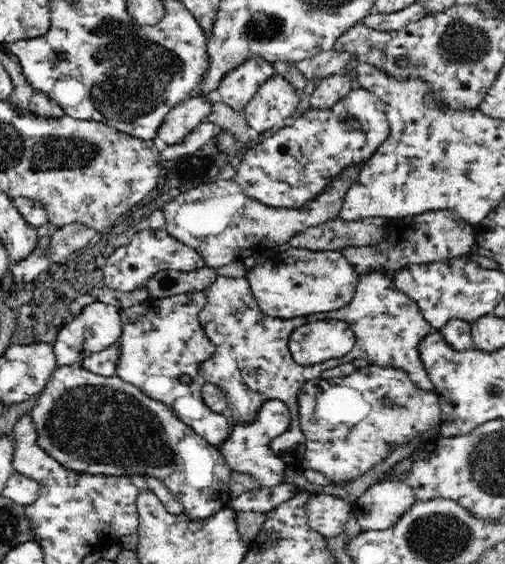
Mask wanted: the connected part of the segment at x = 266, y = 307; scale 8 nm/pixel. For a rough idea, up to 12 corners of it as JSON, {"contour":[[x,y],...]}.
{"contour":[[290,247],[245,278],[265,315],[348,305],[358,272],[340,251]]}

